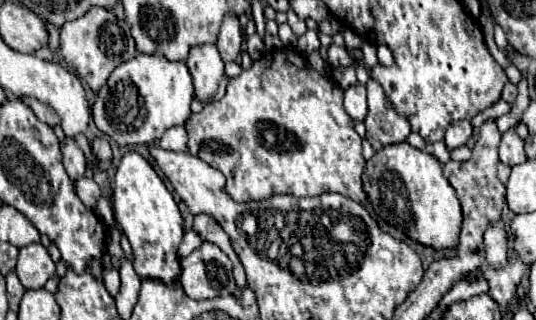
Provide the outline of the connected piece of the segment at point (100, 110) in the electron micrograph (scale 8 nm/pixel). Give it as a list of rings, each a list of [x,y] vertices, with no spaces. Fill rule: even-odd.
[[[137,54],[111,72],[91,110],[95,126],[117,144],[153,144],[167,128],[185,124],[191,116],[191,100],[193,80],[185,62],[169,62],[159,56]]]

